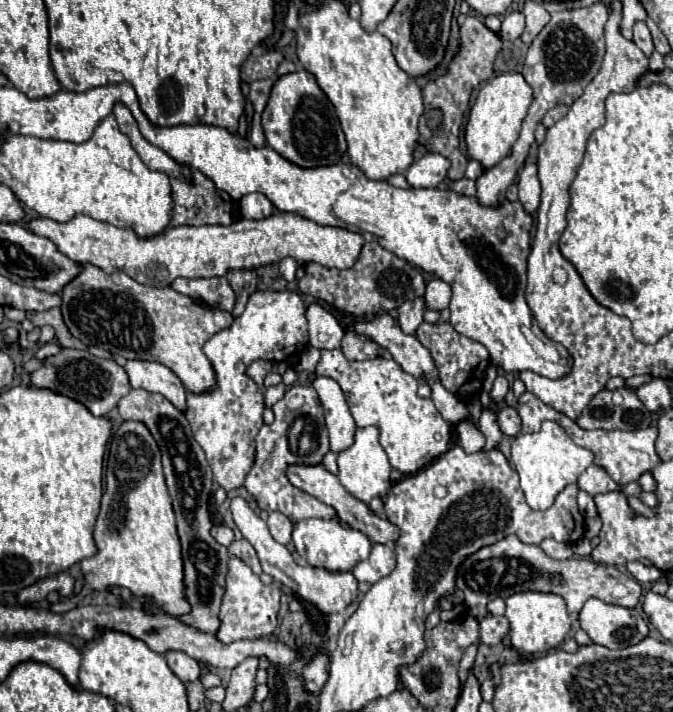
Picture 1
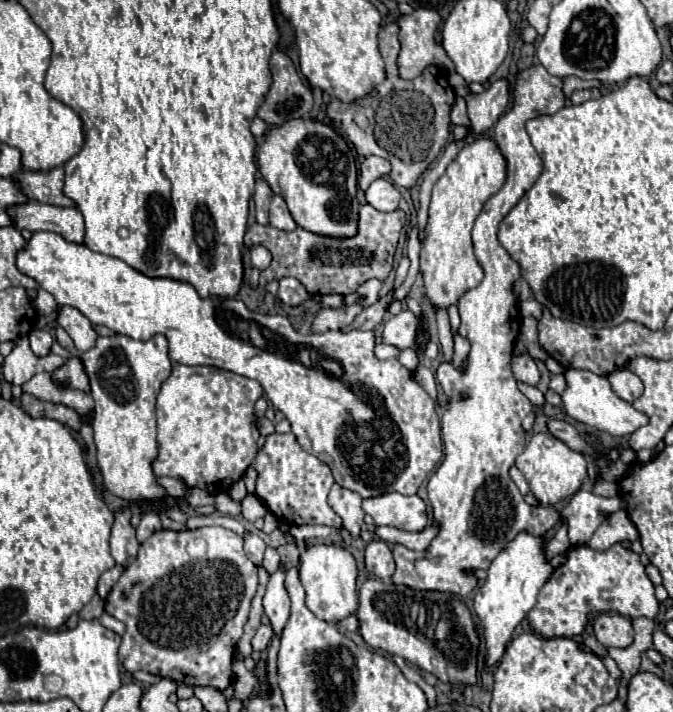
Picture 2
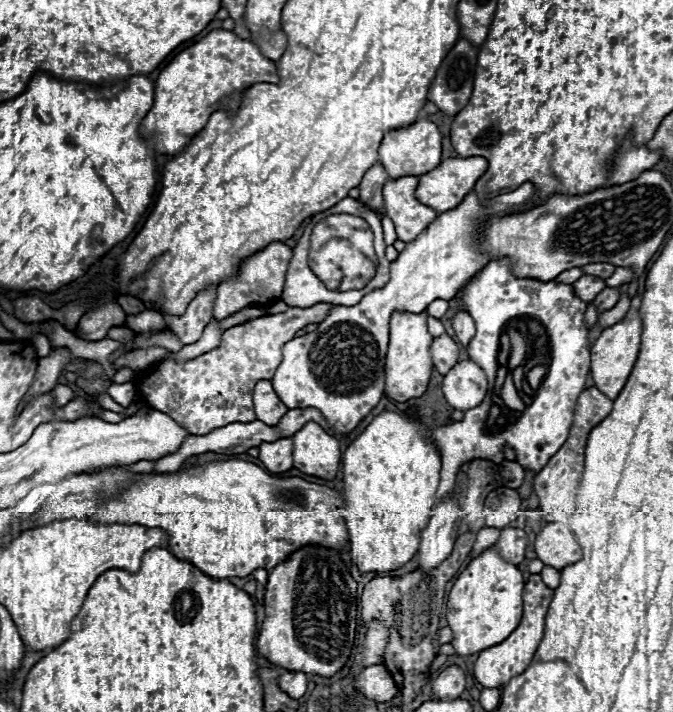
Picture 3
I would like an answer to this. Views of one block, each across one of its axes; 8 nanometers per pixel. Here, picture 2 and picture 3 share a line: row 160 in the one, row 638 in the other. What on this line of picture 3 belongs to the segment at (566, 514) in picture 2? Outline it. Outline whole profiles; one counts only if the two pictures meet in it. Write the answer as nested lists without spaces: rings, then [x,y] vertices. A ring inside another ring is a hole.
[[[532,574],[524,586],[524,616],[518,628],[504,642],[488,650],[482,650],[474,664],[474,678],[484,688],[500,688],[504,682],[508,682],[508,678],[522,674],[528,668],[528,662],[532,662],[532,654],[536,652],[536,646],[544,636],[544,614],[548,610],[550,600],[552,600],[552,590],[542,582],[540,574]]]

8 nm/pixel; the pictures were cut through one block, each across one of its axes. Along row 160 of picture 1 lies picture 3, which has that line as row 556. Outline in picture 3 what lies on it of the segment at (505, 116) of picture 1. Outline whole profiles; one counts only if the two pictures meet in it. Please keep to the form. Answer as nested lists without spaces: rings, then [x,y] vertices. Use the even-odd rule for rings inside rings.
[[[494,546],[484,550],[462,574],[458,574],[446,602],[446,624],[454,634],[450,644],[458,656],[472,656],[488,646],[496,646],[496,642],[504,642],[504,638],[516,630],[522,614],[522,588],[522,572],[514,564],[502,560]]]

